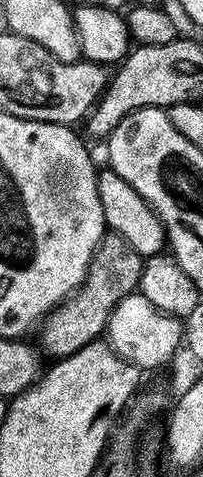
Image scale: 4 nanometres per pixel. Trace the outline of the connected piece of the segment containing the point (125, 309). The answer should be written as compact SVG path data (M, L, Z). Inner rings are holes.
M134 292L119 300L119 304L111 312L107 341L120 358L149 372L156 366L169 364L176 350L183 346L183 322L182 319L173 318L155 308L155 304L147 300L147 296Z

